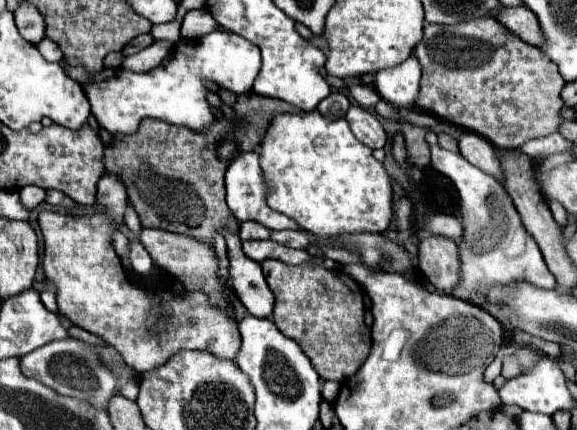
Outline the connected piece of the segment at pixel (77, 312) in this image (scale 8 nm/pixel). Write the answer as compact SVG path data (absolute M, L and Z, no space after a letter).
M102 176L96 204L102 212L88 216L68 216L50 210L40 212L38 224L44 239L44 280L34 282L34 288L40 292L46 290L46 284L54 284L58 314L66 316L74 326L104 338L136 372L148 372L162 366L182 348L208 350L218 358L232 360L240 350L238 324L226 316L226 312L212 308L206 294L192 292L182 298L170 291L142 290L128 282L112 246L118 222L124 222L128 208L126 190L116 176Z

